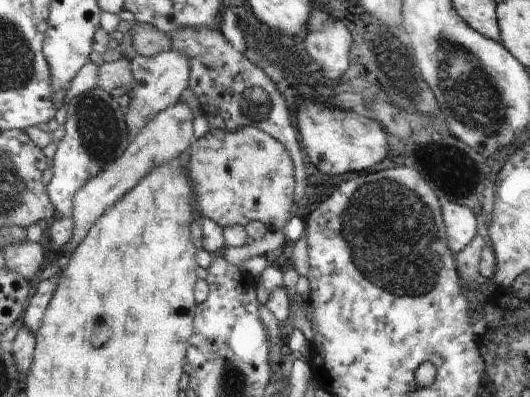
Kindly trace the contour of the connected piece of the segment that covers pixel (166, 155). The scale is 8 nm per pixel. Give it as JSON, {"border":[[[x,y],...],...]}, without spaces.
{"border":[[[177,101],[175,105],[159,111],[137,135],[131,137],[131,141],[127,150],[118,157],[112,159],[101,169],[101,173],[93,179],[89,179],[73,199],[73,215],[71,220],[75,223],[73,229],[73,237],[69,241],[69,247],[76,247],[83,241],[89,229],[97,223],[99,217],[105,213],[105,209],[109,209],[111,205],[115,205],[121,197],[131,191],[145,175],[151,173],[151,169],[165,165],[165,163],[173,163],[178,160],[194,141],[193,133],[193,113],[187,103]]]}

